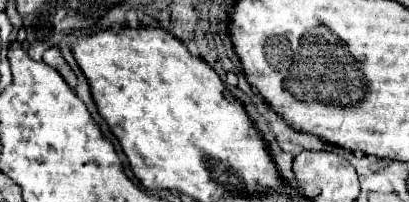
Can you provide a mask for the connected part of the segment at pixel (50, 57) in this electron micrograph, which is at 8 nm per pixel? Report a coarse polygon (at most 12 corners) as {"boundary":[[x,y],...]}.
{"boundary":[[59,47],[45,51],[43,61],[63,75],[75,89],[77,75],[63,59]]}

